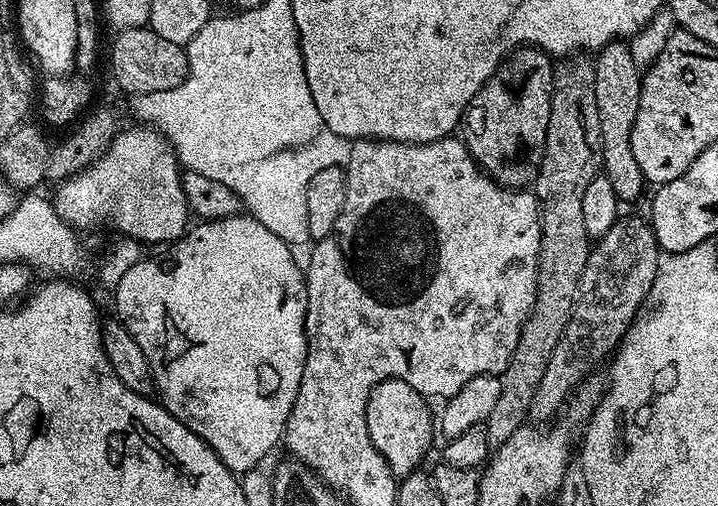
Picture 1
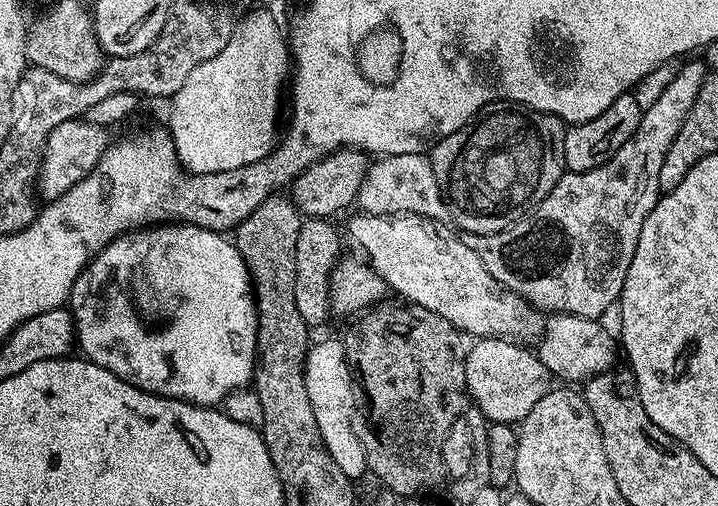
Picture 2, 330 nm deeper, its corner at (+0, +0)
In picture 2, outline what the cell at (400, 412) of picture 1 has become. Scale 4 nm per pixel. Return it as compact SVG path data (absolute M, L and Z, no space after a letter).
M339 339L320 340L317 344L315 341L308 349L308 357L304 363L304 377L306 394L310 394L310 406L314 406L314 418L318 422L322 442L326 442L330 458L338 462L338 470L342 470L342 474L346 474L349 478L365 475L368 472L366 454L362 450L362 442L358 442L358 434L354 434L358 385L344 353L343 343Z

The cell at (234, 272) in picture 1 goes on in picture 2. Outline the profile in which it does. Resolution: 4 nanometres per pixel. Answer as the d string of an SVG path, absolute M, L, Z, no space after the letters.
M165 222L155 226L137 228L135 232L125 232L111 240L88 265L78 274L70 297L72 321L76 327L76 343L83 359L91 364L110 370L122 382L140 388L143 392L153 392L156 396L169 396L172 400L187 400L189 404L205 406L219 405L236 388L245 387L253 379L256 370L256 297L252 291L252 279L248 277L248 267L235 243L227 235L211 232L193 224Z

